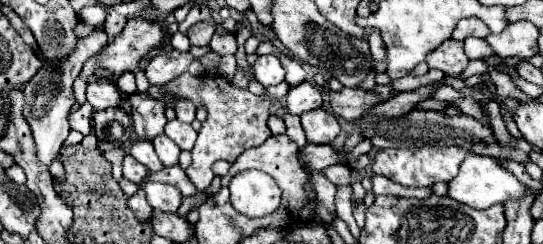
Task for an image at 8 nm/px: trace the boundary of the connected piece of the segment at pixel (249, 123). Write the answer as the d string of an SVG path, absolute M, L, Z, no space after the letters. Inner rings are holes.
M206 74L206 76L178 76L176 80L164 84L164 86L152 86L148 90L152 96L158 100L164 100L167 107L172 106L172 96L186 96L194 104L204 104L208 108L206 122L202 122L200 128L200 138L196 140L196 146L192 150L192 164L188 166L186 174L188 180L196 186L198 192L204 192L210 182L212 182L212 164L216 160L226 160L231 164L236 162L236 158L246 150L246 148L256 148L264 144L272 132L268 128L268 118L270 118L270 96L256 96L248 90L240 90L226 82L222 76Z

